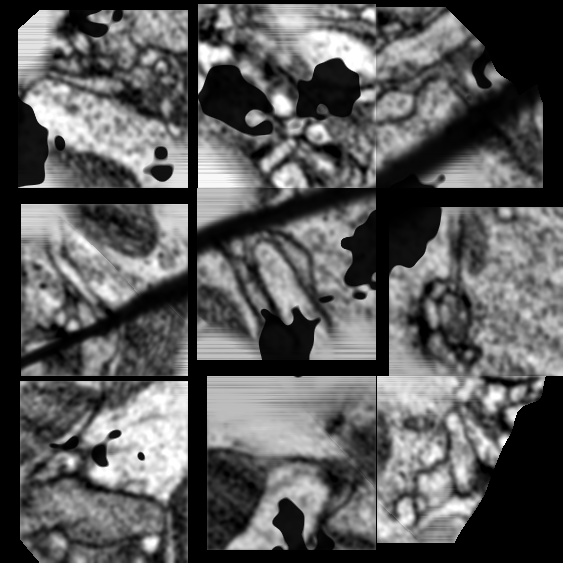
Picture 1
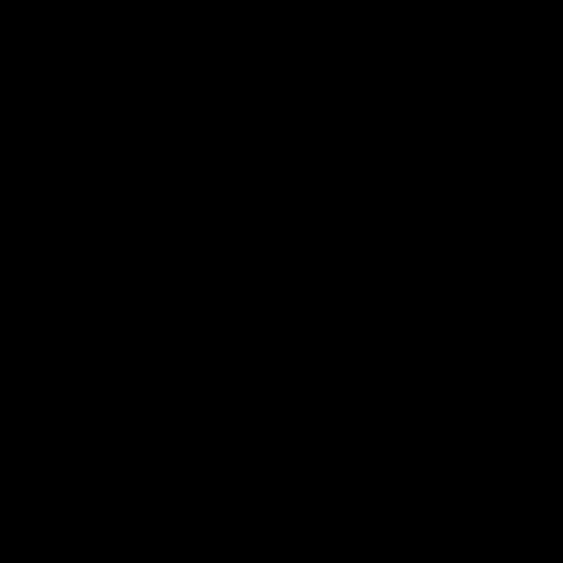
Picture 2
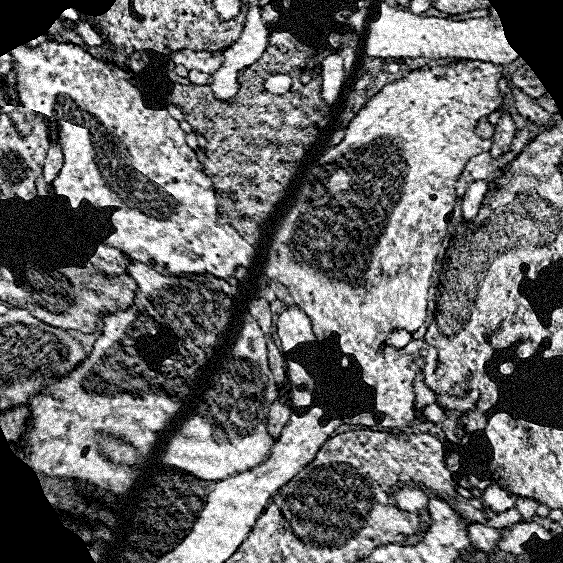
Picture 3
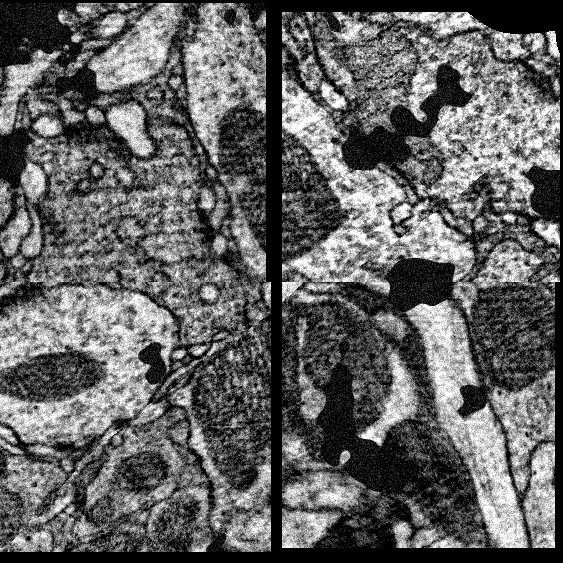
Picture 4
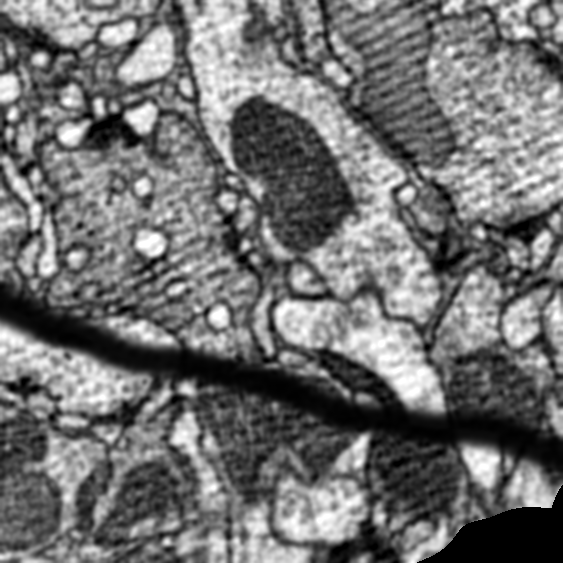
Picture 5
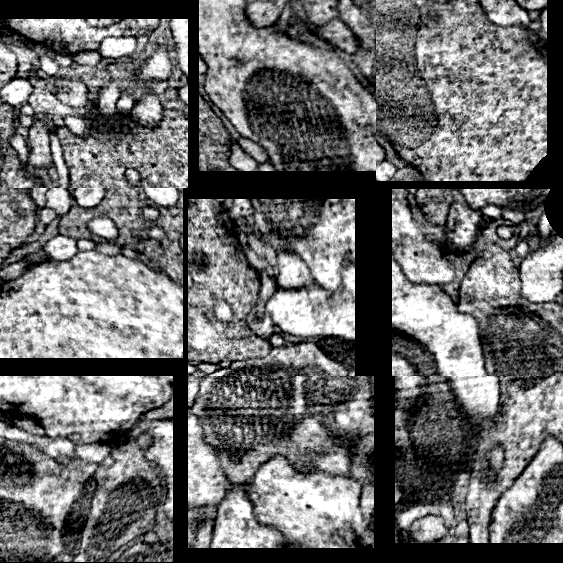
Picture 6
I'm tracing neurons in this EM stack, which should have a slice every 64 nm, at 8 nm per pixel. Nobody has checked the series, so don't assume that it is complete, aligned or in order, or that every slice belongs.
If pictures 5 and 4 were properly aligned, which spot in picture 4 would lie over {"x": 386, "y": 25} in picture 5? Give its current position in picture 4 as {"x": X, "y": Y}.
{"x": 371, "y": 54}

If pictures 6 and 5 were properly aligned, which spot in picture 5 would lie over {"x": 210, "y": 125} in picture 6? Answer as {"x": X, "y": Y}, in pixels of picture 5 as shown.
{"x": 197, "y": 157}

